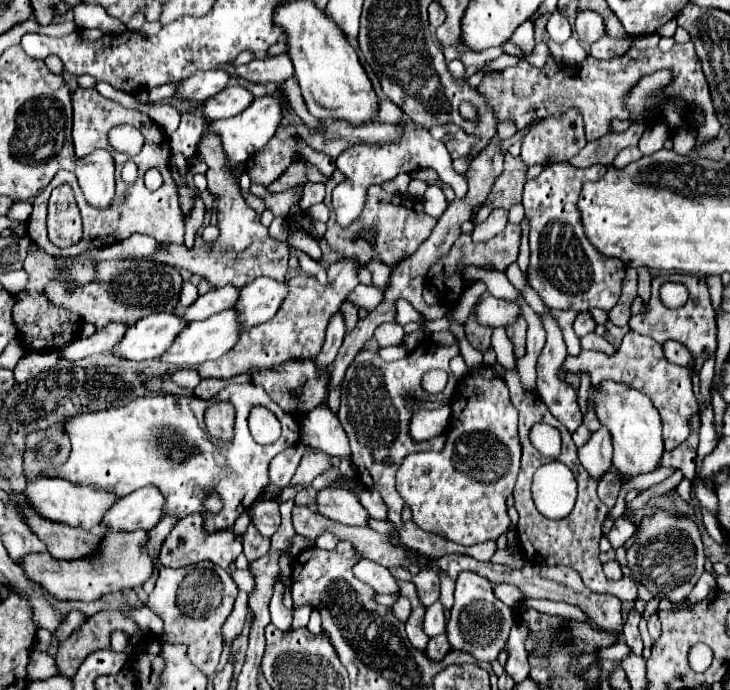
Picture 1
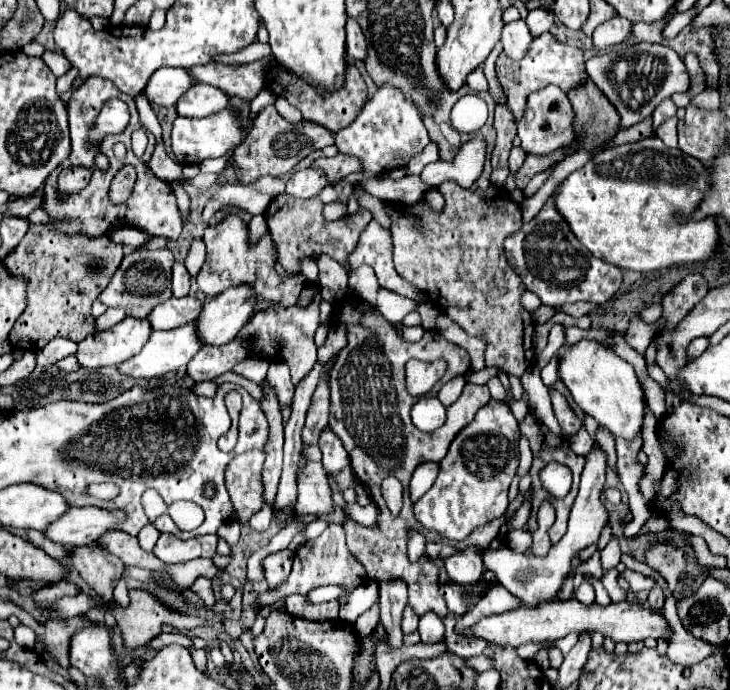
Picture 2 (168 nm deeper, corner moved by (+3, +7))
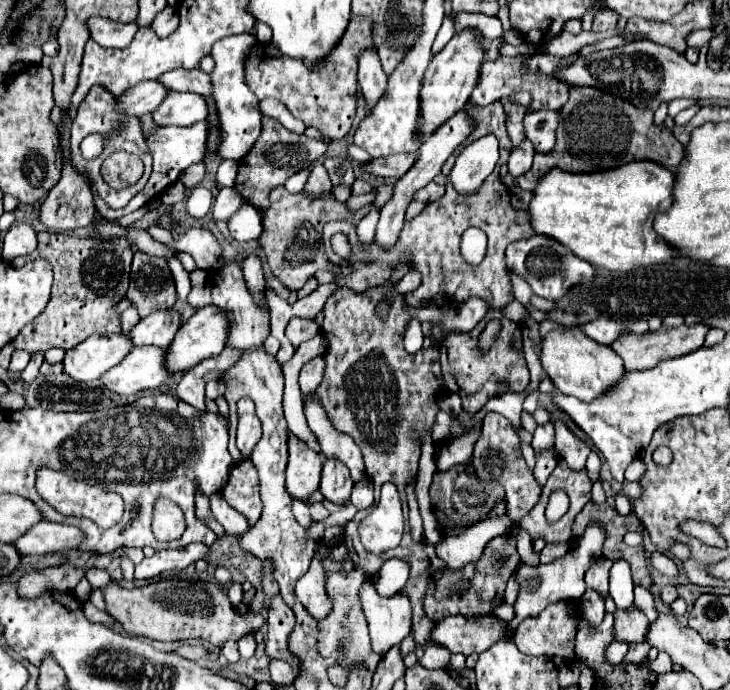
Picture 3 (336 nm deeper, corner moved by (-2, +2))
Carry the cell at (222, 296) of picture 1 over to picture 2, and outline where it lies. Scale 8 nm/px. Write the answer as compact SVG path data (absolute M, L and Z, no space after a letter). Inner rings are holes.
M185 296L185 298L169 298L163 304L157 304L149 316L147 322L153 330L173 330L183 324L193 322L199 316L201 302L197 298Z

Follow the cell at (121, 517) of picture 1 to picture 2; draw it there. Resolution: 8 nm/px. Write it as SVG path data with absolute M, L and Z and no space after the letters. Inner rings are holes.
M71 508L45 528L45 536L55 544L79 548L95 542L101 534L109 532L113 524L123 520L123 510L107 512L101 508Z

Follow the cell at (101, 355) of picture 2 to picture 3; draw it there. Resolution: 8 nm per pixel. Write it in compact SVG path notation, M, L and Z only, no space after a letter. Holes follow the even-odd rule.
M92 335L76 349L68 351L64 357L64 371L76 381L94 381L100 379L108 369L118 365L130 351L134 343L128 335Z

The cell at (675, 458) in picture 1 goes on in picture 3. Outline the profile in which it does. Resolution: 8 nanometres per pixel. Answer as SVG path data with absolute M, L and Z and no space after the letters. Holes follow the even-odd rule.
M642 459L632 461L632 465L628 465L626 469L626 481L640 481L644 473L646 473L646 463Z

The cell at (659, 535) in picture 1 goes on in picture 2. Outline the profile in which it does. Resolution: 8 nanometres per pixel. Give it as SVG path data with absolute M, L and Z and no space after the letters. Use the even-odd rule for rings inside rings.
M651 544L649 550L645 552L647 564L661 574L669 588L675 590L679 586L679 574L685 568L685 550L683 546L673 546L673 544Z

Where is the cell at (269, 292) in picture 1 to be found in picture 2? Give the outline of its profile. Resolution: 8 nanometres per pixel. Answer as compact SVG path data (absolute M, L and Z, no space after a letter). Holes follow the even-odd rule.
M233 286L207 300L201 314L193 320L197 334L207 346L231 342L239 330L251 320L255 296L249 286Z

